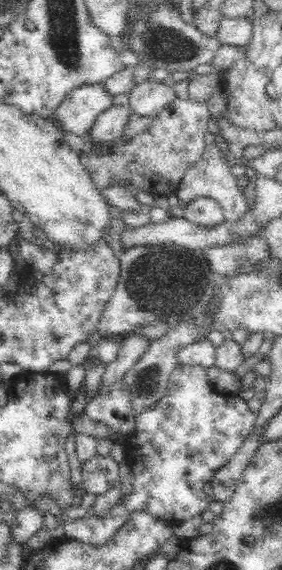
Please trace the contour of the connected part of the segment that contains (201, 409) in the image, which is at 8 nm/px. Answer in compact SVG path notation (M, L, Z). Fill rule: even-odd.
M178 364L168 380L164 397L155 401L151 407L139 411L135 415L135 421L133 431L123 442L125 462L131 474L131 491L127 493L125 499L119 500L101 517L97 517L92 510L89 510L83 518L65 519L60 525L67 539L73 538L83 543L97 545L105 543L123 526L129 514L139 509L166 519L167 522L187 520L199 515L207 509L209 501L203 493L203 485L209 482L213 474L239 451L253 429L255 414L251 412L247 402L237 394L225 397L216 393L206 375L206 369Z

